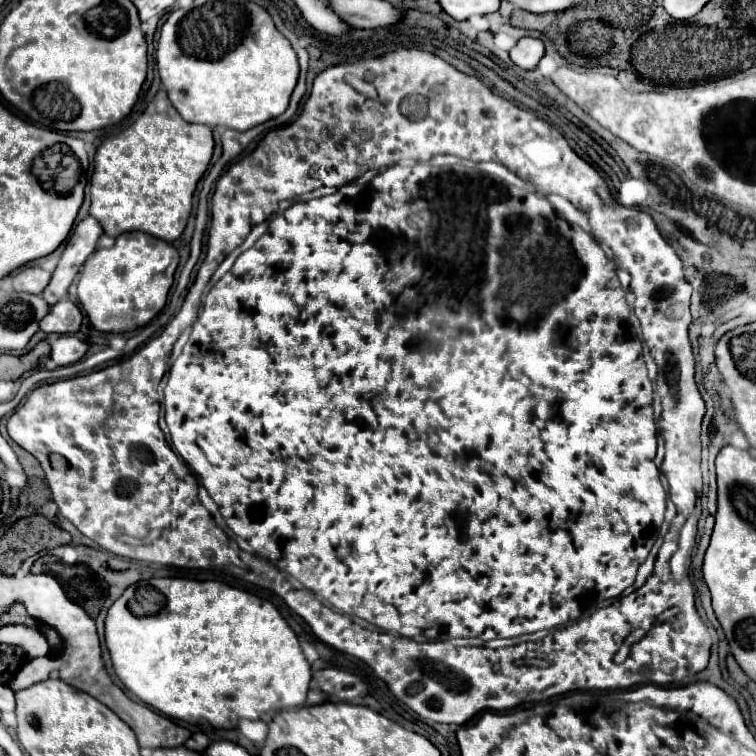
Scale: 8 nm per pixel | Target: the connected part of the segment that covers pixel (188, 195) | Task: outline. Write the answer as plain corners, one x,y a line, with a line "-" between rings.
161,89
127,131
107,139
97,149
89,213
109,237
135,229
171,243
181,237
187,225
197,181
207,171
211,157
211,129
183,121

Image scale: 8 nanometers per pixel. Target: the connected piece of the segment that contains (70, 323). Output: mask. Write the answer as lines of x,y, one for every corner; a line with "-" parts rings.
59,301
51,307
49,315
41,321
41,331
45,333
75,333
83,321
81,309
71,301

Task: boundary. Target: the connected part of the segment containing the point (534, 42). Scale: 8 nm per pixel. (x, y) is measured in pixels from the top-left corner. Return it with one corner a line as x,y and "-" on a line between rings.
523,37
517,41
517,45
509,51
511,55
511,61
521,67
521,69
535,69
537,63
541,61
545,53
545,47
539,39
533,39
533,37

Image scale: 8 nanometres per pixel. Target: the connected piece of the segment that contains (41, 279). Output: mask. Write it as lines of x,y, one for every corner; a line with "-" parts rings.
27,267
27,269
19,271
13,277
13,287
17,291
23,291
23,293
41,295
43,289
45,289
45,285
49,283
49,277
51,277
51,273
43,271
41,267

